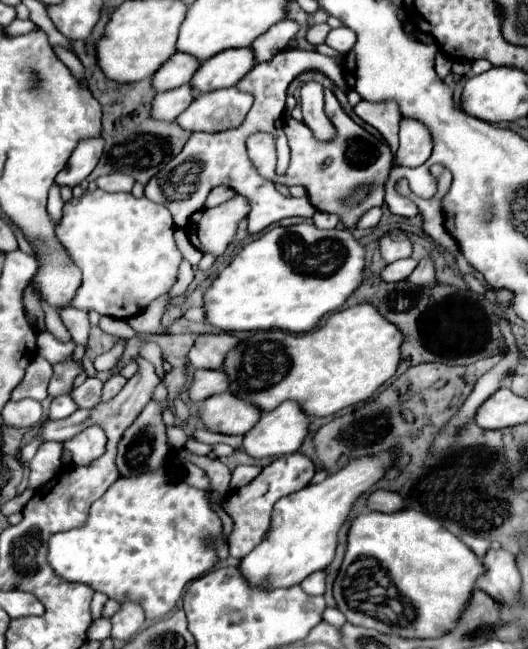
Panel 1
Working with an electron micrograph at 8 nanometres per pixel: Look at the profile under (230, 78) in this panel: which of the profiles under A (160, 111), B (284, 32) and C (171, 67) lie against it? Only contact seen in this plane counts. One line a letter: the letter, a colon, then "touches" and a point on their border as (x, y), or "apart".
A: touches (193, 88)
B: touches (254, 54)
C: touches (194, 73)

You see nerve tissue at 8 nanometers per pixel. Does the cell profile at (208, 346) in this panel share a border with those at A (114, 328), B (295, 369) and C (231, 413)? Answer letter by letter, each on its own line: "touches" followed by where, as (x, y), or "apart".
A: apart
B: touches (228, 352)
C: apart

